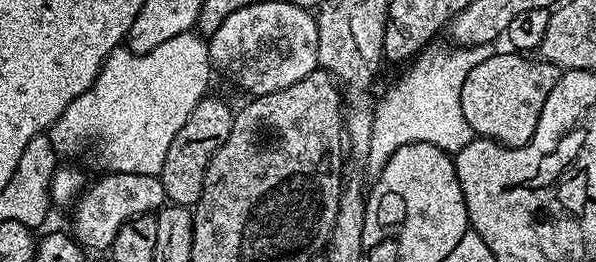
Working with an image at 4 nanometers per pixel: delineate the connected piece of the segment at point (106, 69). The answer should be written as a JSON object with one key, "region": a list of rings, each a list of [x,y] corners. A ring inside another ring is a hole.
{"region":[[[196,31],[175,35],[172,39],[167,39],[166,43],[159,44],[158,47],[154,47],[152,51],[148,51],[145,54],[134,54],[127,47],[114,49],[111,55],[104,60],[104,65],[100,68],[99,75],[96,76],[91,87],[84,91],[82,95],[78,95],[48,130],[51,145],[59,156],[65,157],[65,155],[74,152],[84,143],[96,140],[100,157],[106,165],[104,167],[109,172],[159,177],[162,171],[162,163],[166,163],[166,151],[170,151],[170,143],[174,143],[174,135],[178,135],[178,131],[182,131],[182,123],[186,123],[186,119],[190,119],[190,111],[194,111],[197,103],[209,92],[208,84],[211,83],[212,77],[214,78],[214,70],[212,60],[208,54],[208,42]]]}

